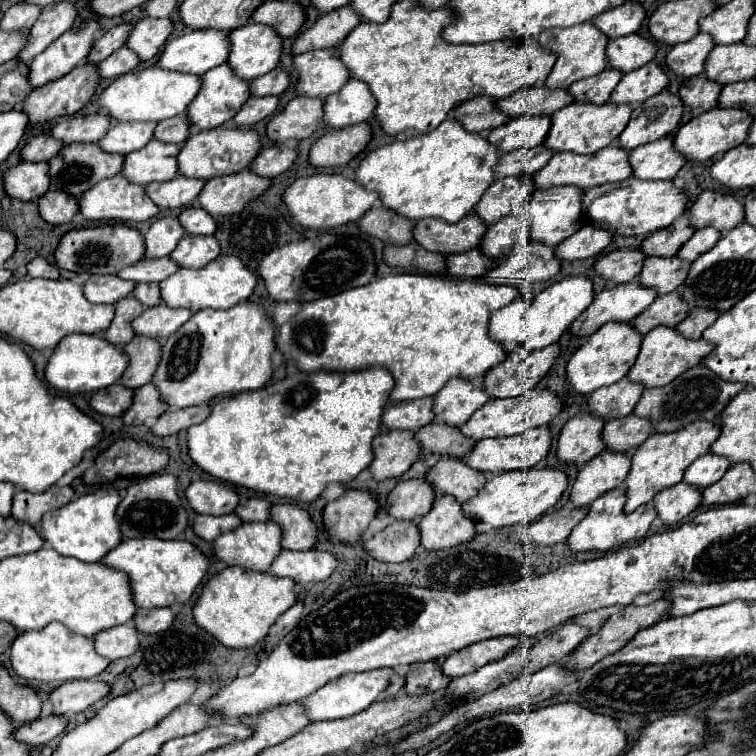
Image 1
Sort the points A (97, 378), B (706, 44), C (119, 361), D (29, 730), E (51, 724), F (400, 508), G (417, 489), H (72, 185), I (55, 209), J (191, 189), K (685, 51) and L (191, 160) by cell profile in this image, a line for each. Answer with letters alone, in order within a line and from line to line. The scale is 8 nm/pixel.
A C
B K
D E
F G
H
I
J
L

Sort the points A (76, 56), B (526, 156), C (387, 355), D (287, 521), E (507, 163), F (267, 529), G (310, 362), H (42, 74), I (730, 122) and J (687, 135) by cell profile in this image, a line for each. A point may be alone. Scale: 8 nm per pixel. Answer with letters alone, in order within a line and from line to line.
A H
B E
C G
D
F
I J

